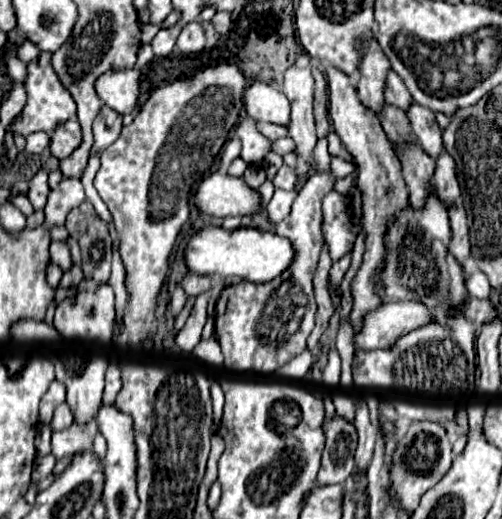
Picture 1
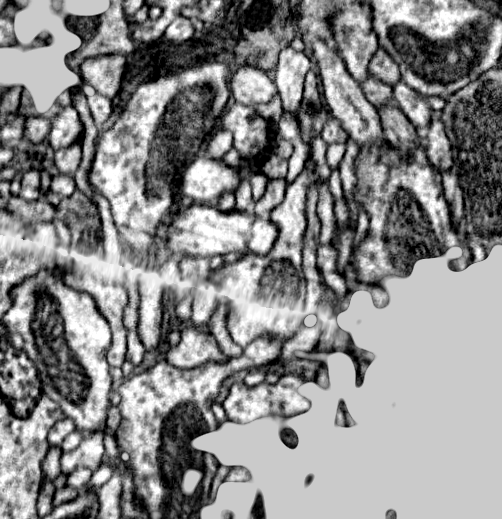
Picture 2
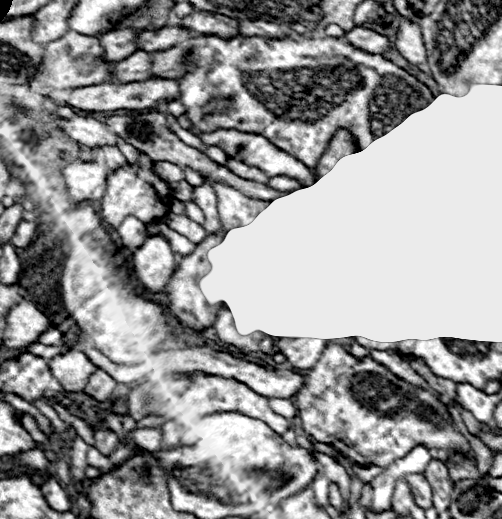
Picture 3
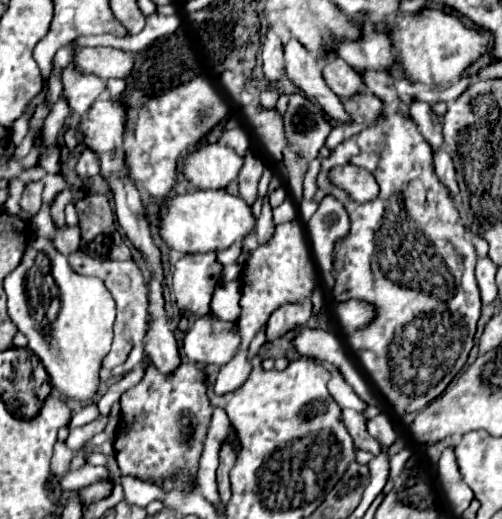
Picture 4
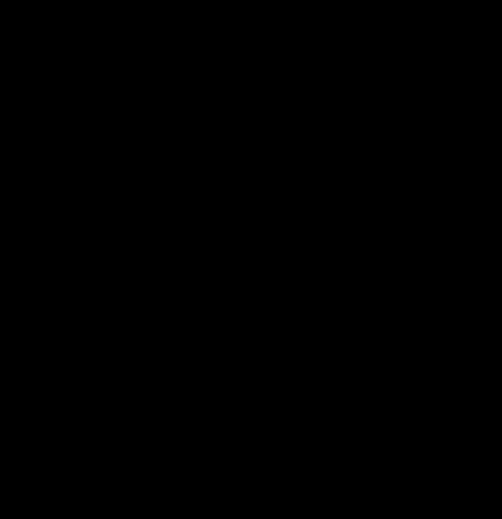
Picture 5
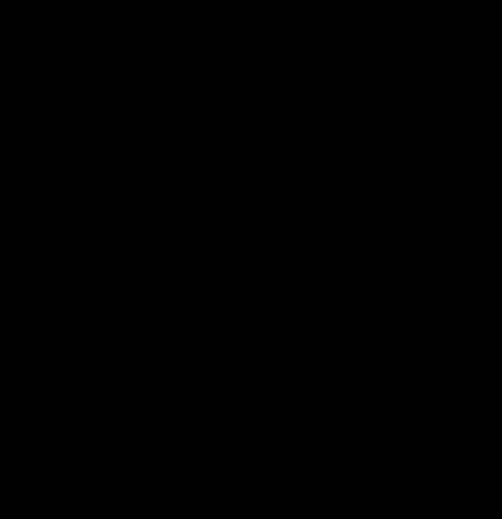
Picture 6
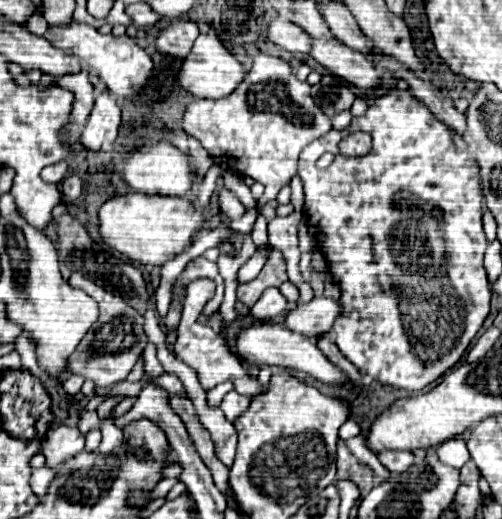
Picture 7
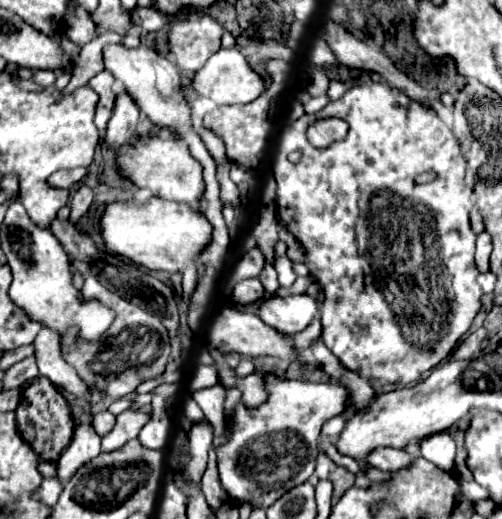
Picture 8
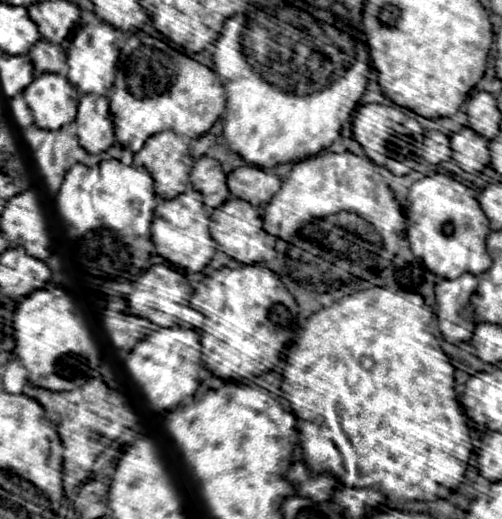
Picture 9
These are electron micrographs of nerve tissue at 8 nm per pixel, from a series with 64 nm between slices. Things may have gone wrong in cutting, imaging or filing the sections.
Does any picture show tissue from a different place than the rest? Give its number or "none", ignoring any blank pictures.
9

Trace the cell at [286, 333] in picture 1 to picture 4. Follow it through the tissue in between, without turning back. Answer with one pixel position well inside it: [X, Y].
[285, 272]

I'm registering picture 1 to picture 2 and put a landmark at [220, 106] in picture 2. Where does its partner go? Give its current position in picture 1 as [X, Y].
[227, 119]

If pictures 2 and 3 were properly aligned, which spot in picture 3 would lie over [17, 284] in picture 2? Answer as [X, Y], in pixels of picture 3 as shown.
[177, 495]

